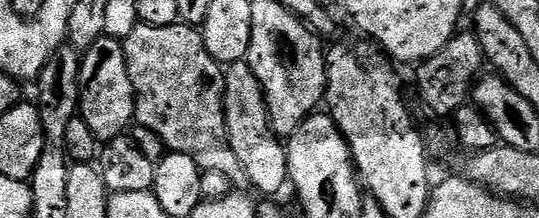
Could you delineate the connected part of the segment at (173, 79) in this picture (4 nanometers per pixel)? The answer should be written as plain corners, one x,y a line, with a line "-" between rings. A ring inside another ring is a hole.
181,22
173,23
171,27
139,25
132,29
132,33
124,40
124,46
128,77
132,77
134,86
134,117
137,126
152,129
152,133
160,133
170,151
184,153
184,157
192,157
192,161
196,161
196,165
203,171
216,169
224,173
224,177
230,179
231,188
249,188
248,177
240,161
236,161
236,153
232,153
232,145
228,141
224,67
208,53
201,30

